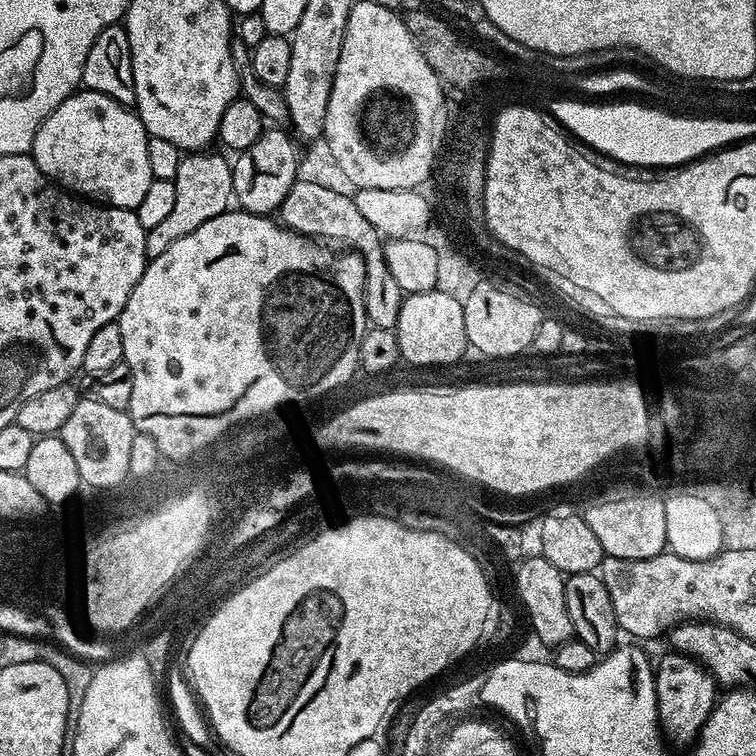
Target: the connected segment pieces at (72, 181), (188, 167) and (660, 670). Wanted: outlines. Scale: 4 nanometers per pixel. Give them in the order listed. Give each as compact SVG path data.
M77 90L67 96L42 122L32 143L31 156L48 179L61 188L93 202L113 208L135 210L153 180L148 153L148 131L131 107L119 104L106 94Z
M201 150L185 155L178 166L176 175L176 193L174 207L159 226L147 229L146 254L151 258L163 254L178 242L178 238L186 238L186 234L194 234L202 222L210 222L218 214L229 211L233 203L232 164L227 155L219 156L213 150Z
M668 650L665 653L665 656L660 661L657 659L654 664L656 709L660 719L660 731L671 743L673 740L676 744L691 745L704 729L708 715L716 705L718 686L712 673L699 660L683 656L675 650Z

